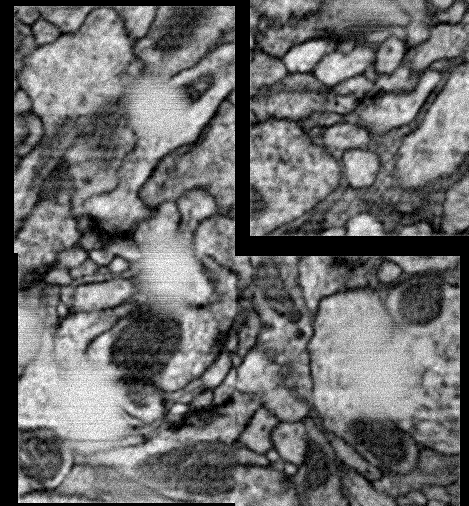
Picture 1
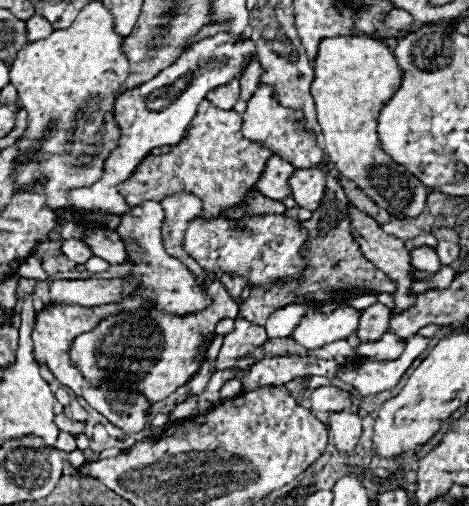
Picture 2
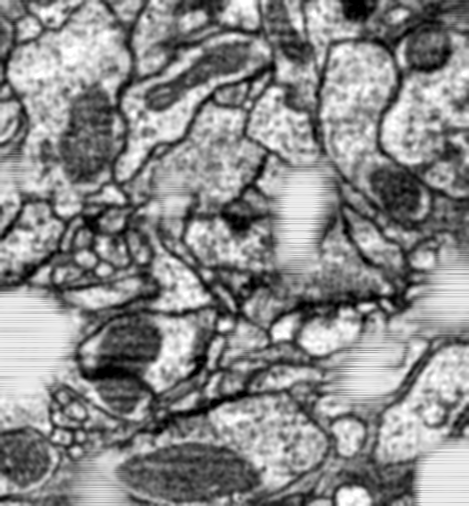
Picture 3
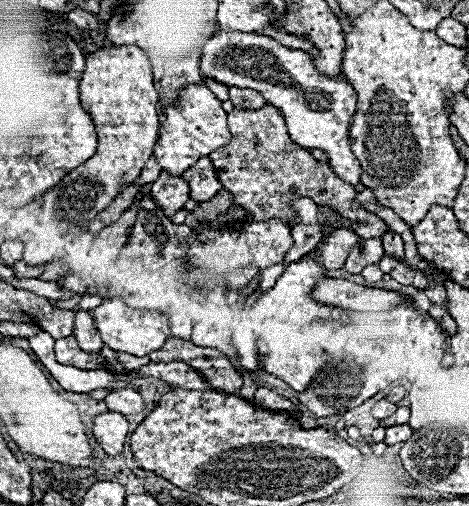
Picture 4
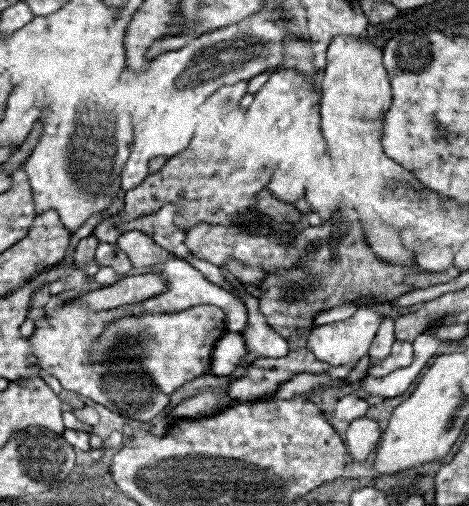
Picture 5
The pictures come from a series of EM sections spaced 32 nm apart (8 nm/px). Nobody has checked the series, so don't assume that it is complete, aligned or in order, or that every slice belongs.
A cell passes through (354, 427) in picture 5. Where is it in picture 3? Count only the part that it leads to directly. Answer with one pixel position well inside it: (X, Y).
(350, 433)

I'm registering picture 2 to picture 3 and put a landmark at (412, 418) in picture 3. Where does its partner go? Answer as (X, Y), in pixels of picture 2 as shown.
(405, 414)

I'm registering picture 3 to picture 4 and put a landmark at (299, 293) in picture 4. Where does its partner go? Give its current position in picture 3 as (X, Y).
(177, 289)

